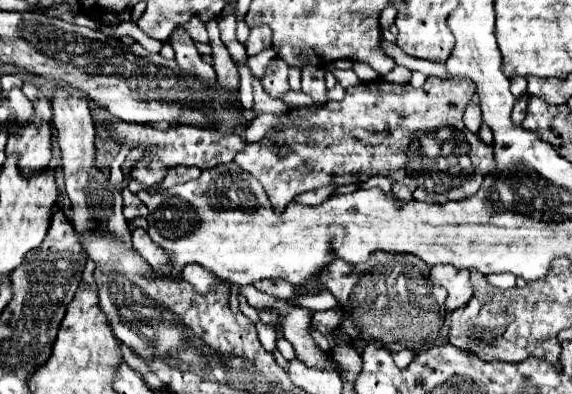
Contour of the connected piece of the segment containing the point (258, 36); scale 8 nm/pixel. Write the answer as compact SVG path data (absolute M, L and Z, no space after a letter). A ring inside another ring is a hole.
M267 25L253 27L253 29L251 29L251 35L249 35L247 43L245 43L247 55L257 55L257 53L261 53L263 49L269 49L269 47L271 47L271 41L273 41L273 31L271 31Z

